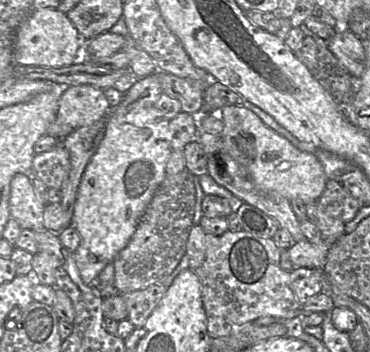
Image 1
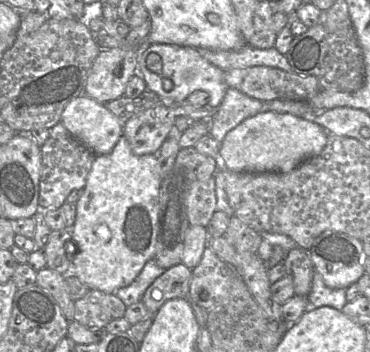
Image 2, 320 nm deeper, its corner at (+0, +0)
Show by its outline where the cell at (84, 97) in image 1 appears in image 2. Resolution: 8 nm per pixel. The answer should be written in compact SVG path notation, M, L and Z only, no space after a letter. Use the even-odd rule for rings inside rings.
M147 20L142 25L131 28L120 47L100 49L88 74L84 94L100 103L108 103L124 96L129 80L138 73L138 56L149 46L147 37L150 31L151 22Z

